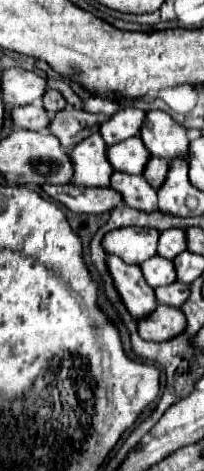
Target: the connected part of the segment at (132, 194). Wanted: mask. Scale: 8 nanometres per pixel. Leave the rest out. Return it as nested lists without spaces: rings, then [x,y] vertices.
[[[113,172],[111,188],[123,196],[123,204],[129,208],[143,212],[153,212],[157,208],[157,194],[143,176]]]

